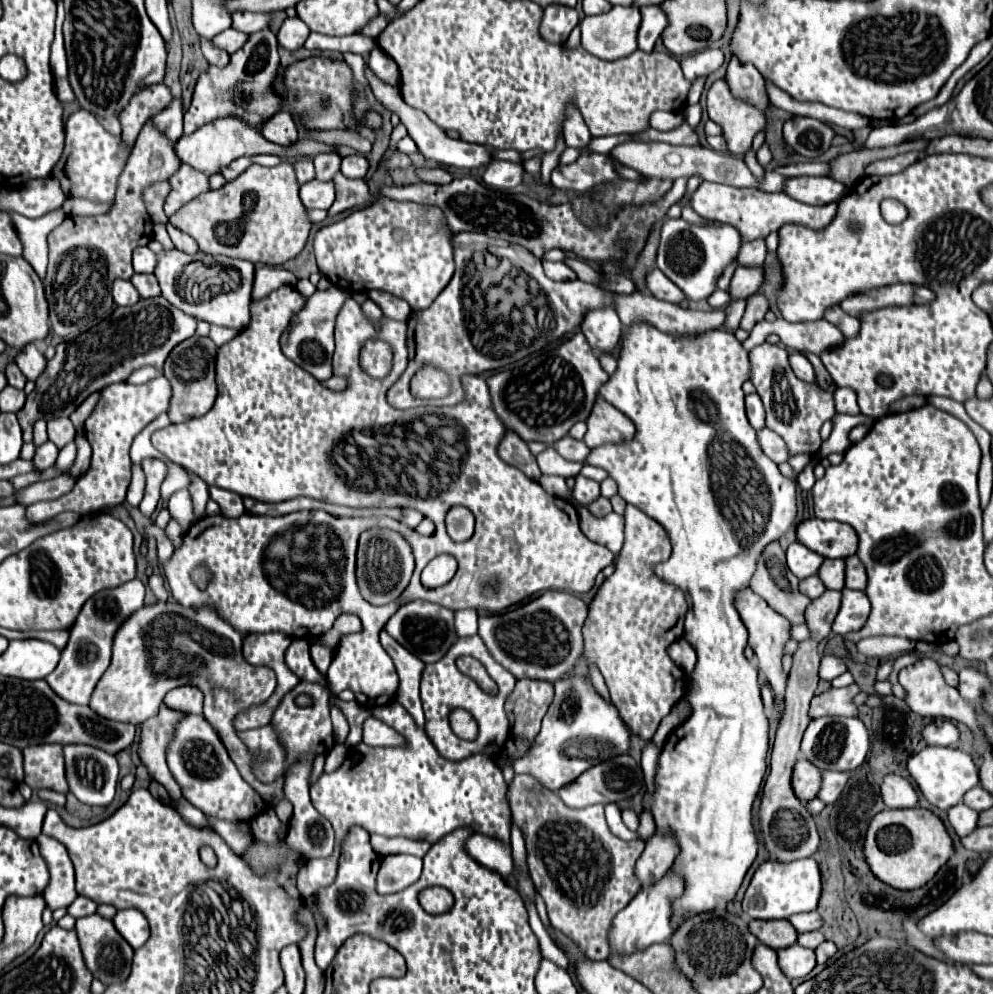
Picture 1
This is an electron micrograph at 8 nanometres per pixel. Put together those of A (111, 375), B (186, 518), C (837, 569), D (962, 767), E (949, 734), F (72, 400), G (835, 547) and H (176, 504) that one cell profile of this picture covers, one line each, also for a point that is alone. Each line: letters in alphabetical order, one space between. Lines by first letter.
A F
B H
C
D
E
G

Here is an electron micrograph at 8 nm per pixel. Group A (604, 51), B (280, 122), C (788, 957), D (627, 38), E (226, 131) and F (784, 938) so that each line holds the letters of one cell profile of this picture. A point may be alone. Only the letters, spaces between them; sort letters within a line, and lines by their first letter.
A D
B
C
E
F

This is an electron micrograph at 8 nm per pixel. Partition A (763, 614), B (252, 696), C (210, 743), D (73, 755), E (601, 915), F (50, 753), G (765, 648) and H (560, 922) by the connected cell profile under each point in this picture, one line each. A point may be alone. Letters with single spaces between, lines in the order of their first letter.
A G
B
C
D
E H
F

